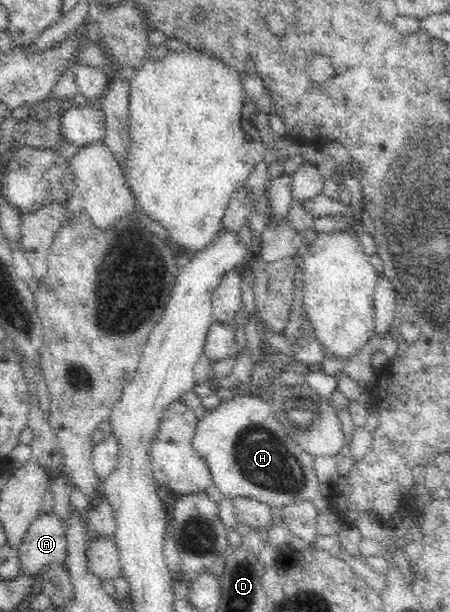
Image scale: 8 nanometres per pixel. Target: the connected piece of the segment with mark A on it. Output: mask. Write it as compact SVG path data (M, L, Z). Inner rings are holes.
M46 509L30 524L17 547L22 576L40 576L49 565L64 565L67 533L53 510ZM48 510L48 512L47 512Z

